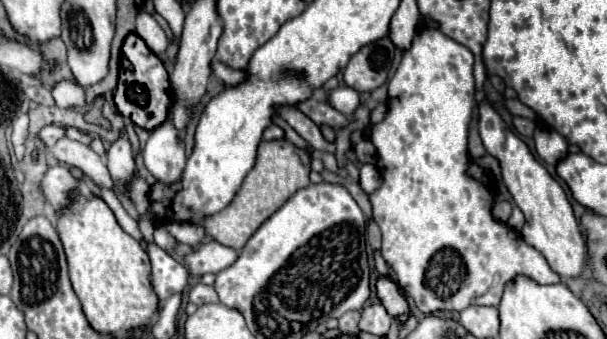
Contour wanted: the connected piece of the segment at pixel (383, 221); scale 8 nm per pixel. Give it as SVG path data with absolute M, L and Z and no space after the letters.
M419 29L413 43L411 43L411 49L403 53L403 59L401 59L401 65L399 69L395 71L393 79L389 81L389 111L387 111L387 117L373 125L369 131L367 131L367 137L371 139L371 143L375 145L377 149L377 169L381 171L381 177L383 177L383 187L379 187L377 191L373 191L369 195L369 201L371 201L371 207L373 207L373 219L375 223L379 225L381 229L381 235L383 235L383 247L381 247L381 253L387 261L387 265L393 269L393 275L397 279L397 283L405 289L405 293L409 297L413 297L417 309L425 315L433 315L437 311L463 311L465 307L469 305L485 305L485 307L497 307L501 297L503 297L503 289L509 281L513 281L517 275L523 275L523 277L529 277L533 279L535 283L539 285L553 285L553 283L559 283L561 277L551 271L551 267L547 265L545 257L531 245L527 245L523 241L523 237L513 231L509 225L505 223L499 223L495 221L492 215L493 202L495 202L495 188L491 184L481 185L477 183L475 179L471 179L467 175L467 131L469 131L469 121L471 121L471 111L473 111L473 99L475 95L475 79L473 79L473 53L463 47L461 43L449 39L445 33L441 33L439 29Z

